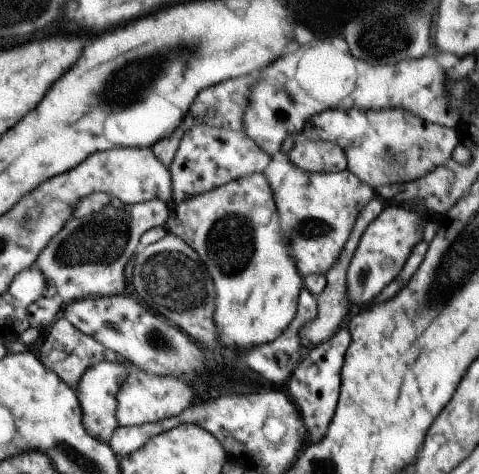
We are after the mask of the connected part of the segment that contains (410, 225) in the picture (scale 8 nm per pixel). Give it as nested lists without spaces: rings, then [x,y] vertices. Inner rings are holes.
[[[391,204],[382,209],[360,235],[360,240],[345,270],[349,304],[368,304],[398,276],[412,247],[422,241],[424,224],[430,218],[430,215],[422,218],[412,208],[398,204]]]

